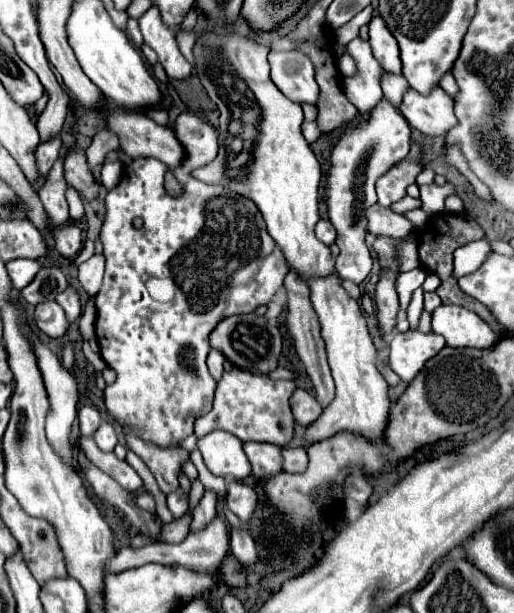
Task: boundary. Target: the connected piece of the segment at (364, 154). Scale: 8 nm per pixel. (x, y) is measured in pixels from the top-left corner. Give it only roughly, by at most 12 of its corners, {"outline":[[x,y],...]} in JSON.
{"outline":[[385,98],[339,134],[327,216],[337,272],[361,284],[375,180],[409,154],[409,124]]}

